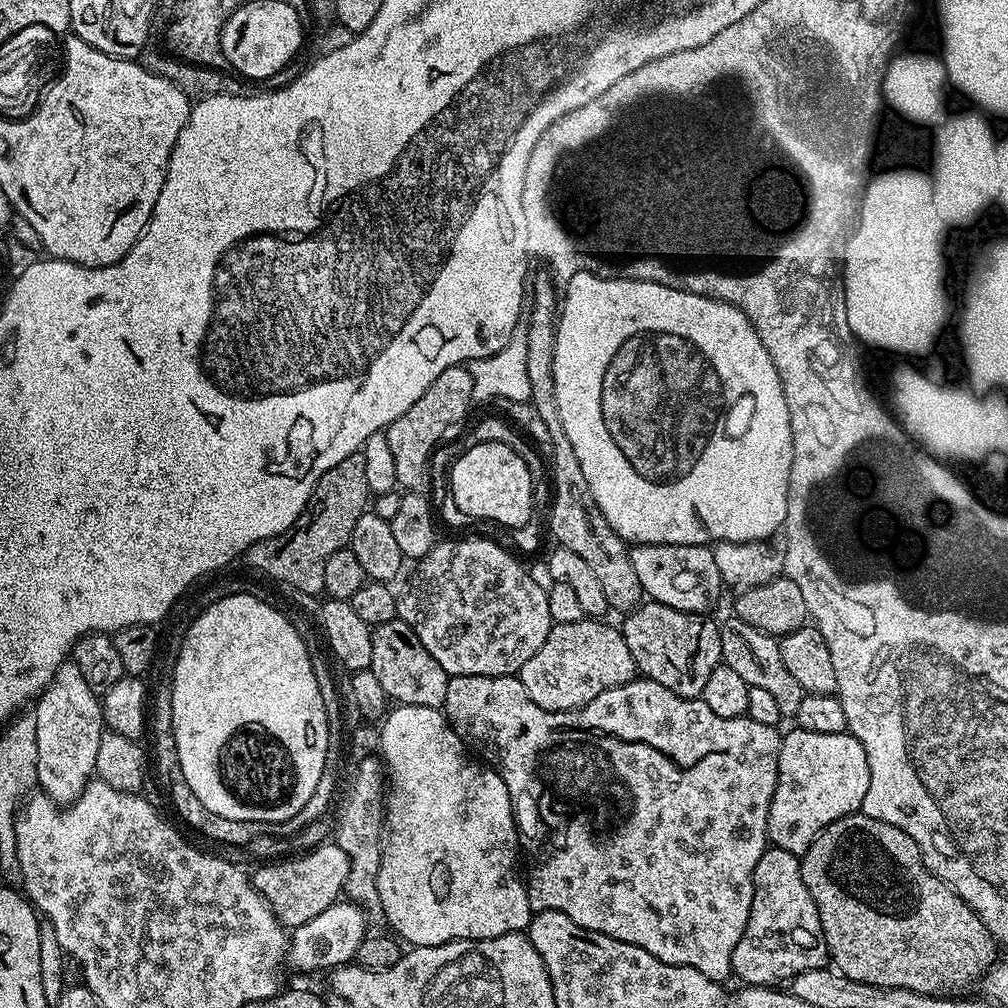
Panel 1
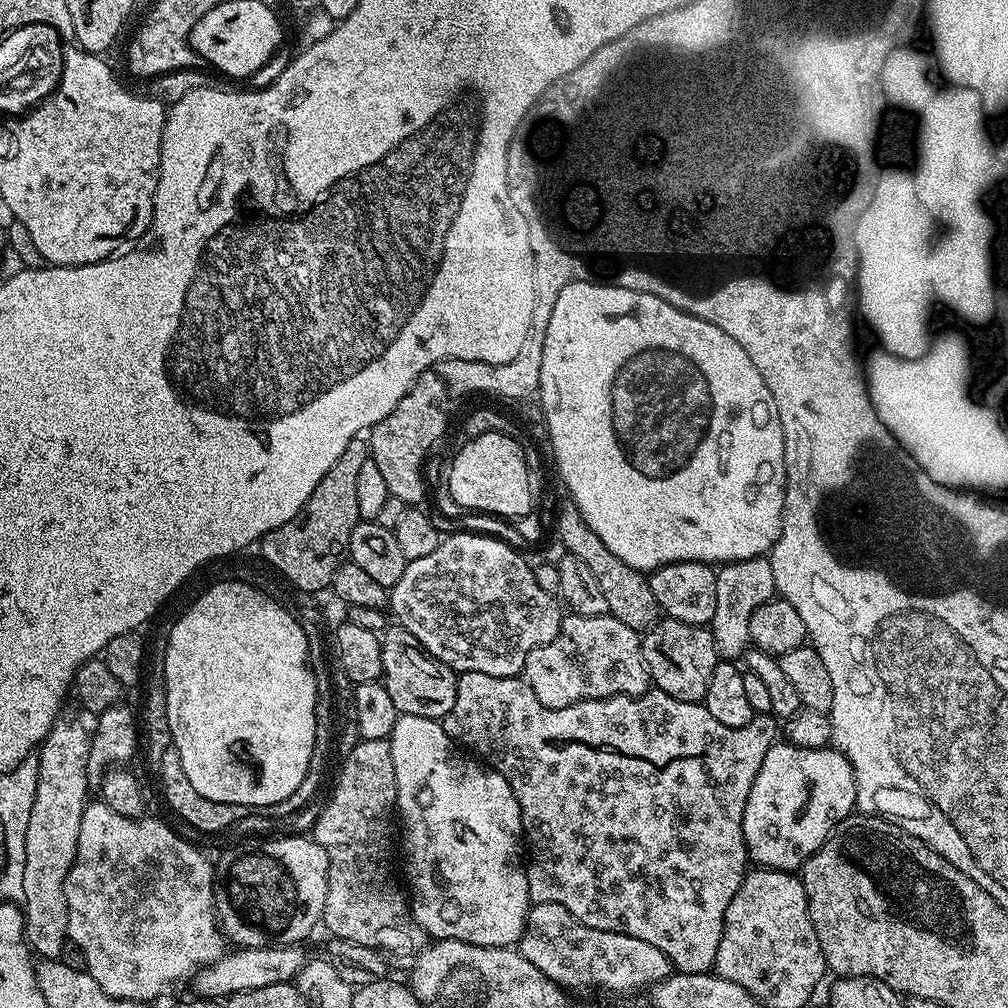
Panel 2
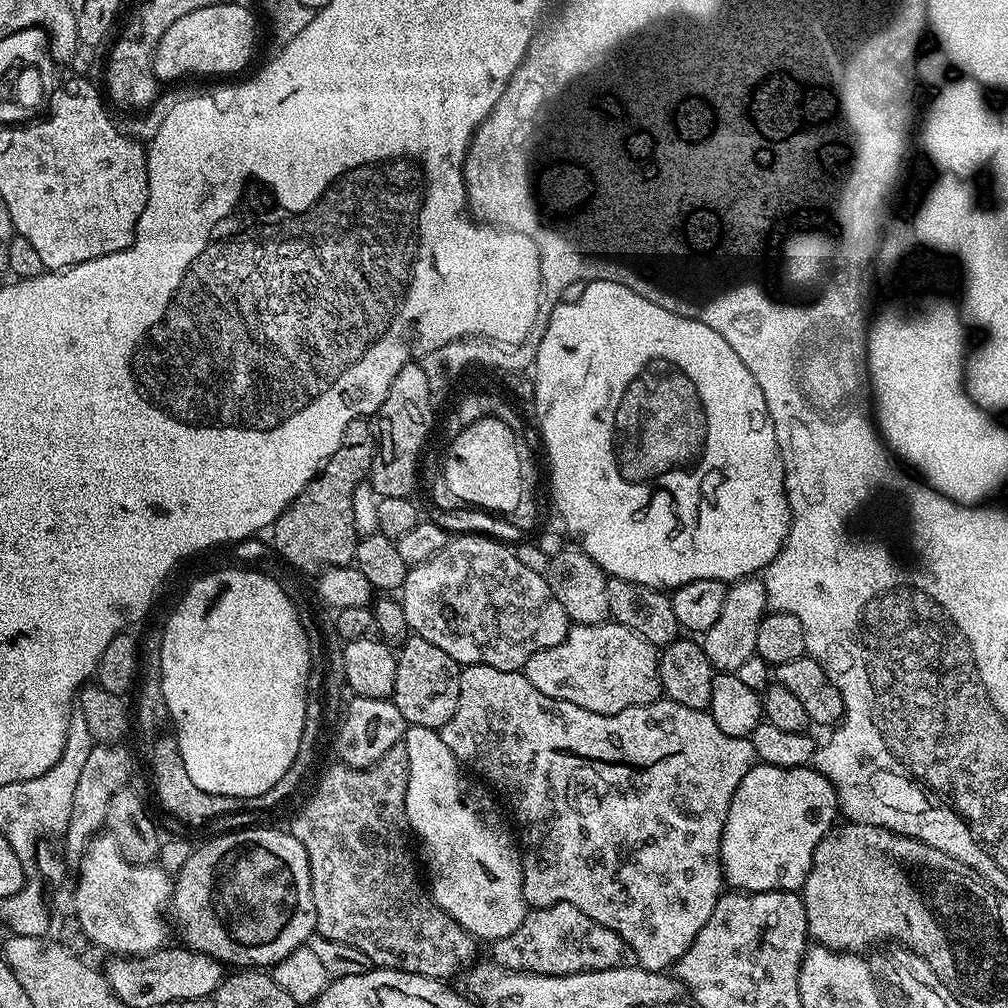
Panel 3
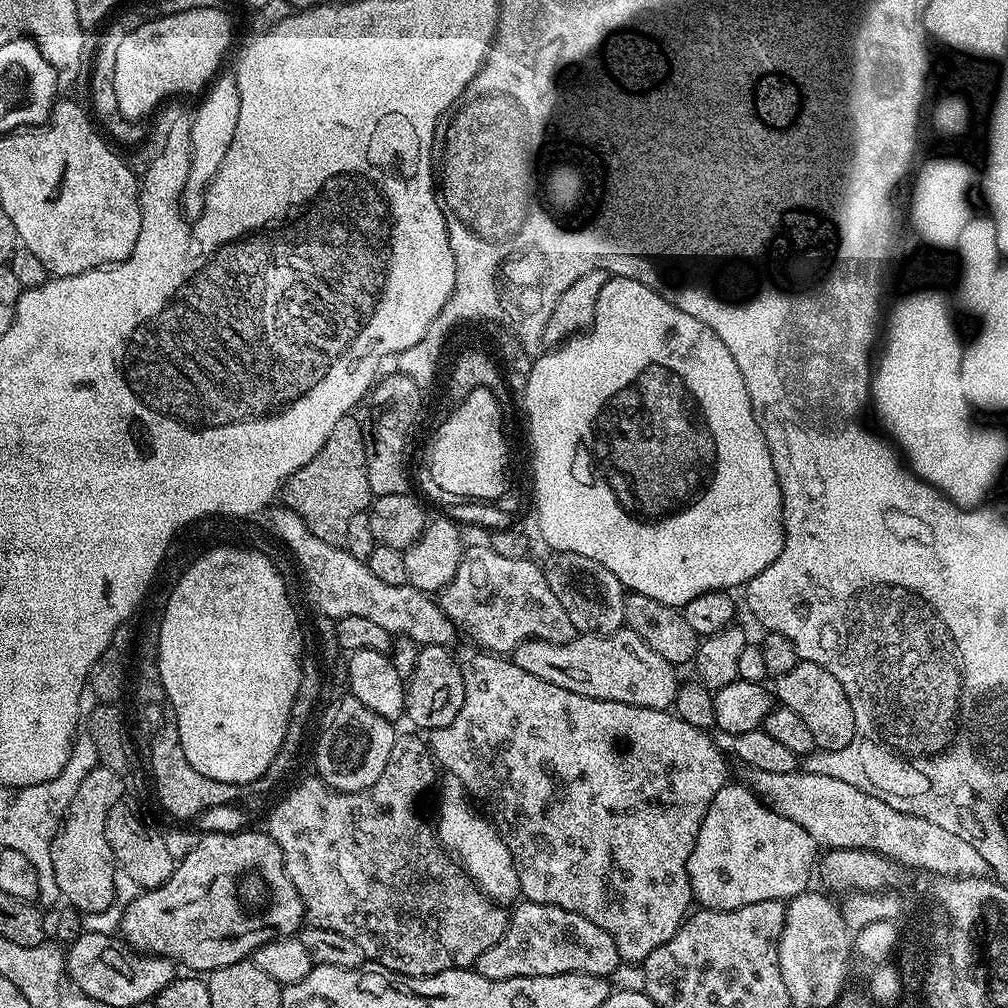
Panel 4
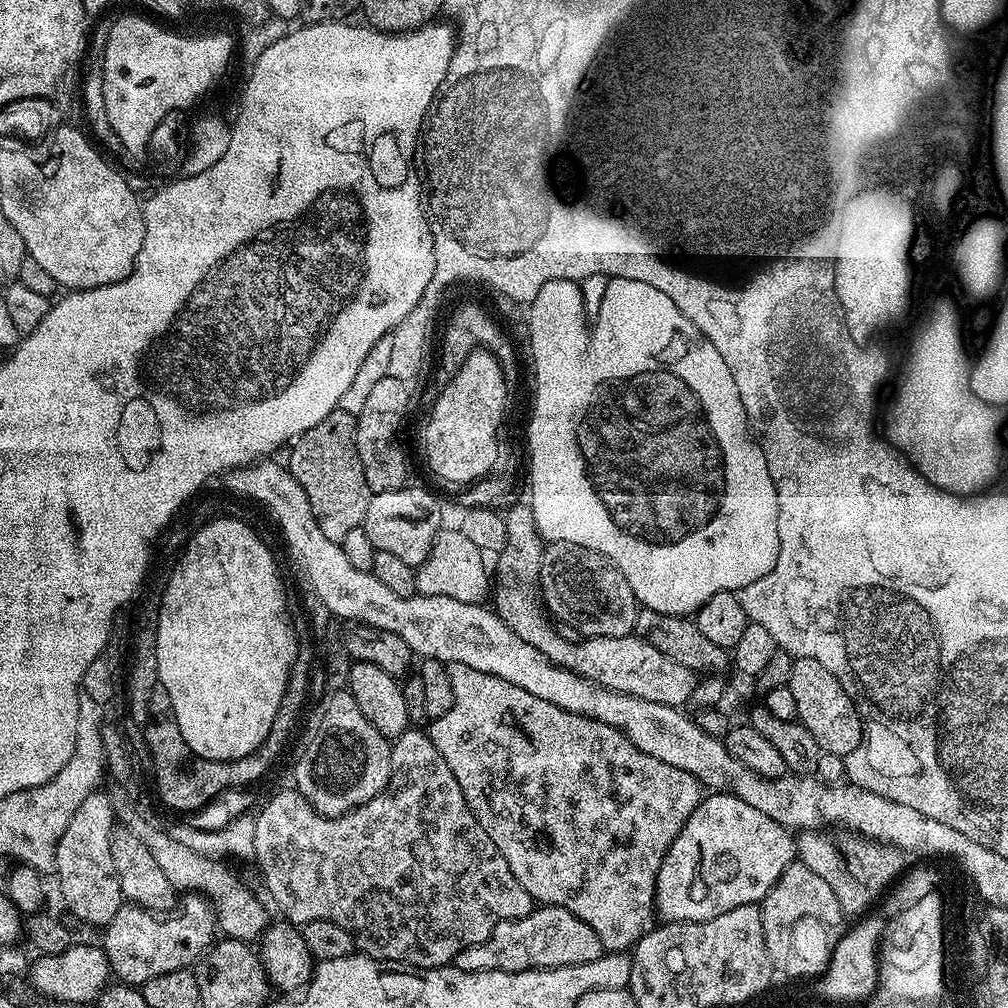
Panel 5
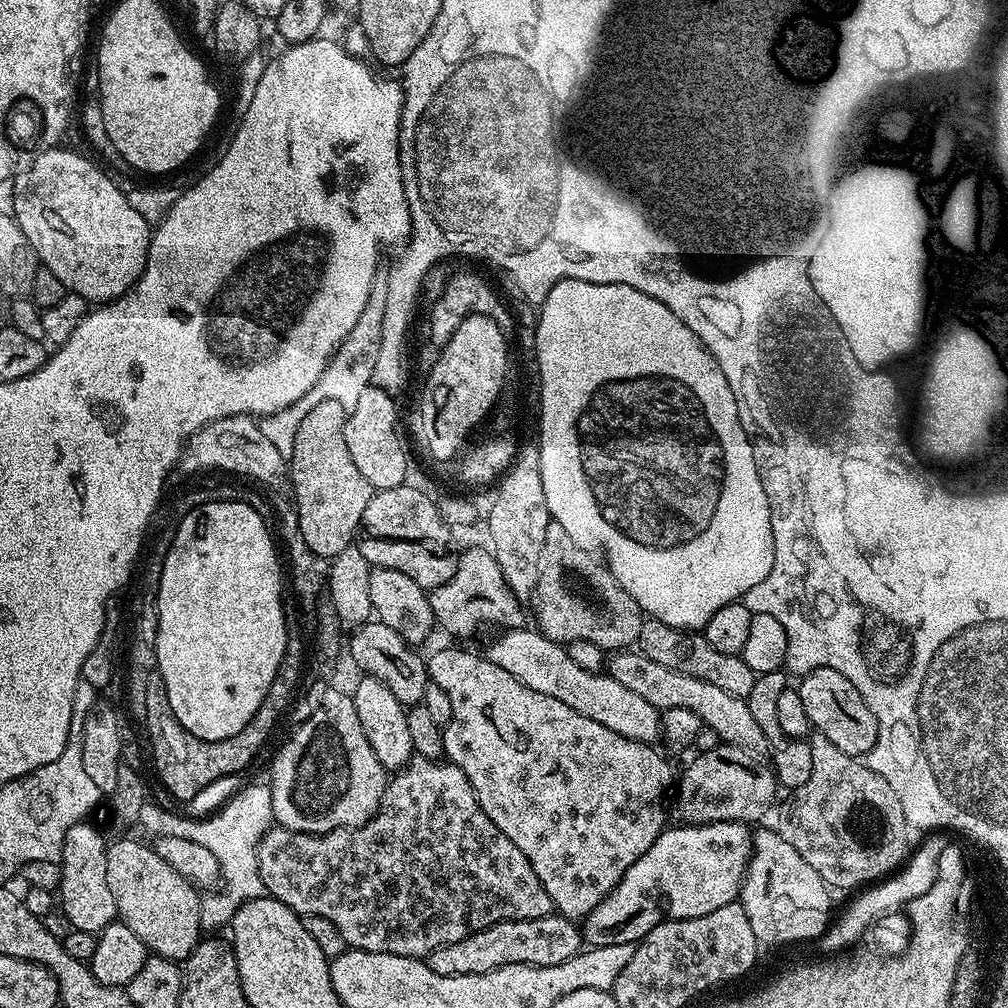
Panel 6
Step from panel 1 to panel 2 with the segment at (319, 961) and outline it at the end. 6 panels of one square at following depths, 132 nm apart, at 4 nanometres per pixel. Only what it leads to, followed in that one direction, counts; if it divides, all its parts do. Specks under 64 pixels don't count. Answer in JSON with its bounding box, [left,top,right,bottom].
[195,947,306,998]

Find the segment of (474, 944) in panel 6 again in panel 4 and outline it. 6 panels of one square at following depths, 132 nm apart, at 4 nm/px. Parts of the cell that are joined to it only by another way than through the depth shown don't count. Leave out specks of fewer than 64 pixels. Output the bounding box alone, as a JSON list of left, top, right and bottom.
[474,902,622,980]

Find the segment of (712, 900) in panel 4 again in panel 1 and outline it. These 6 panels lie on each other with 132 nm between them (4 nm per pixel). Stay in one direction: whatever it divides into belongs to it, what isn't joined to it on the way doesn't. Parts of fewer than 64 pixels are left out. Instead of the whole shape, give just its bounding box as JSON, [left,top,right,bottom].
[768,726,870,857]

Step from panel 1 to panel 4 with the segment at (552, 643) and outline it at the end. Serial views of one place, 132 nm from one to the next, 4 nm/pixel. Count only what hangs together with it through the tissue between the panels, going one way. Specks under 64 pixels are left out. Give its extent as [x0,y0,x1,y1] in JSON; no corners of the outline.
[510,626,681,709]

